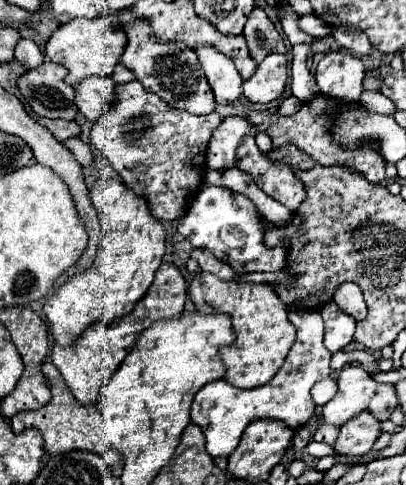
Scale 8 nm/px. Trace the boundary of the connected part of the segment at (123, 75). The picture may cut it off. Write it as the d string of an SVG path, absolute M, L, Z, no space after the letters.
M117 63L113 79L117 83L131 83L131 81L135 81L135 73L131 73L131 69L127 69L123 63Z

